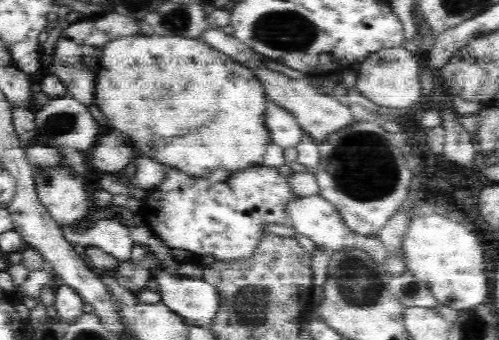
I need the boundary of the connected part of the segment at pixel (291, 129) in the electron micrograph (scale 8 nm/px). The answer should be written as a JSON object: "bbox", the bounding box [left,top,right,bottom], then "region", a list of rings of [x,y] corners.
{"bbox":[265,99,305,149],"region":[[[267,99],[265,123],[271,142],[282,149],[294,148],[305,134],[296,117],[270,99]]]}

